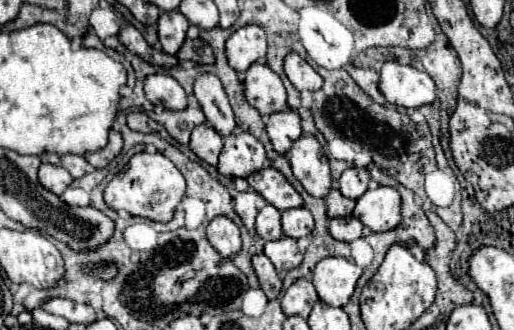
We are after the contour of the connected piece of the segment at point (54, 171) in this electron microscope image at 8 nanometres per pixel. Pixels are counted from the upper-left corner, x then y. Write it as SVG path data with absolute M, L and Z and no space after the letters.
M42 164L38 170L38 182L48 188L50 192L54 192L56 196L60 196L66 186L70 186L74 178L62 168L62 166L50 166L50 164Z

